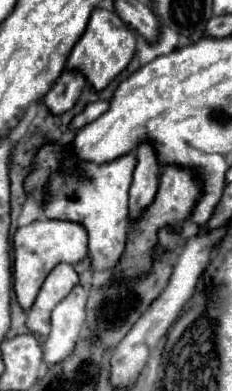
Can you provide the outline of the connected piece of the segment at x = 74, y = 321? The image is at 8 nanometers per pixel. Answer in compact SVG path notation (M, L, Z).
M77 284L71 290L71 294L53 308L51 334L47 336L45 342L47 364L57 364L73 352L85 326L85 302L87 302L87 288Z

